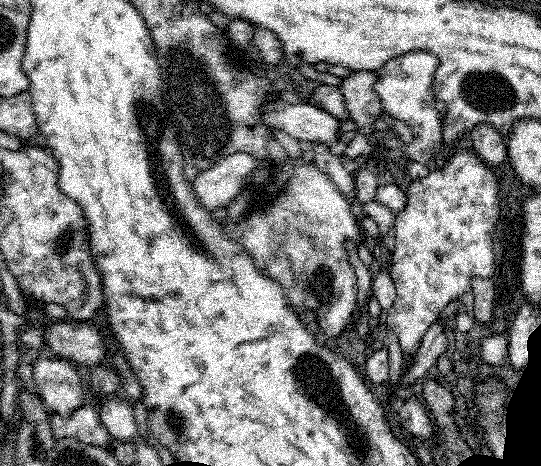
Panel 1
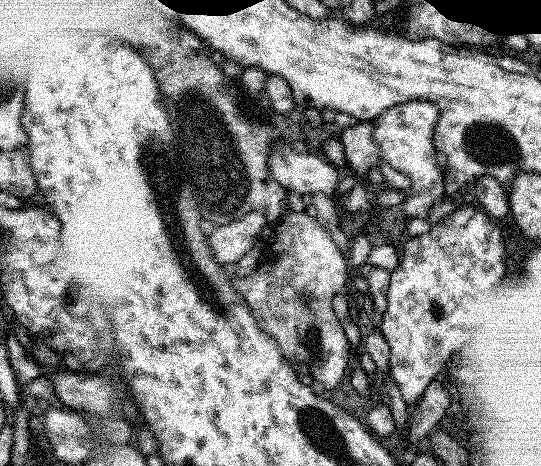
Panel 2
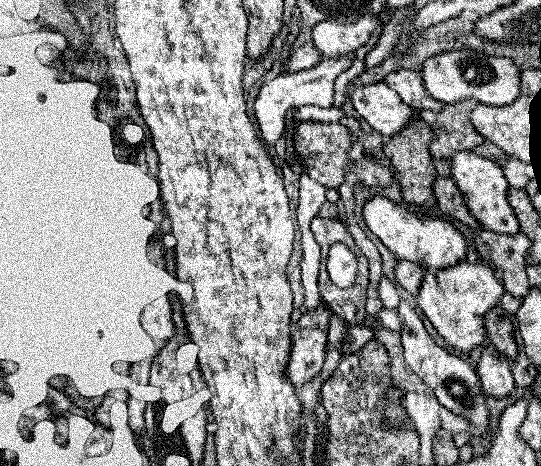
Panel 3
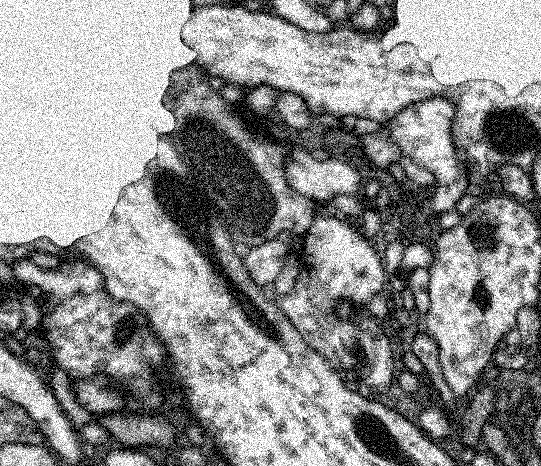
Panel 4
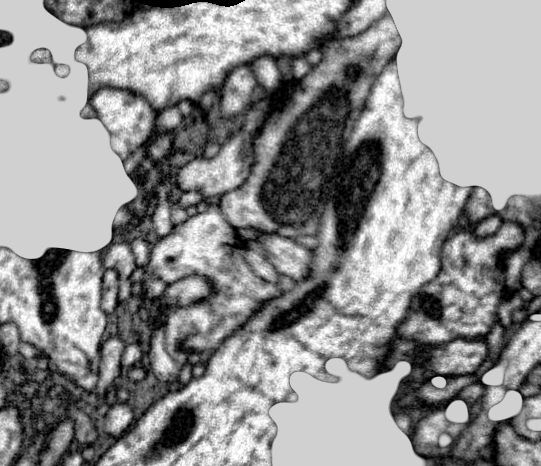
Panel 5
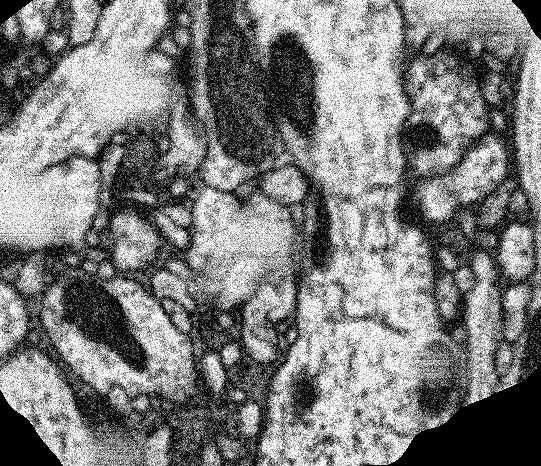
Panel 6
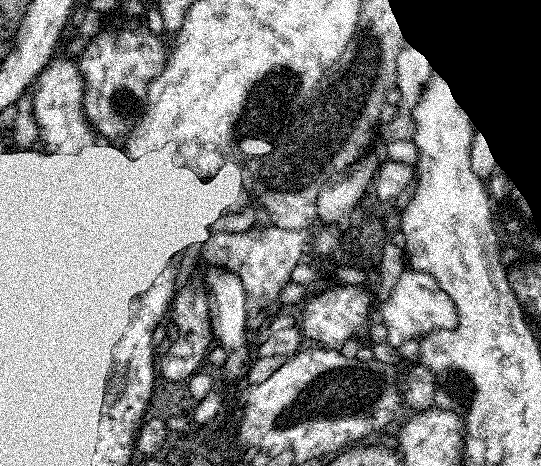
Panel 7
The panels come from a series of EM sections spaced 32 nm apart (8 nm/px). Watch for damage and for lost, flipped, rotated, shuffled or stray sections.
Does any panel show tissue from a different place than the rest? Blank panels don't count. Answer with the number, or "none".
3

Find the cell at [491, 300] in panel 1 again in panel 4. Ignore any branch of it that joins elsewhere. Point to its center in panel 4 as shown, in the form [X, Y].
[530, 323]

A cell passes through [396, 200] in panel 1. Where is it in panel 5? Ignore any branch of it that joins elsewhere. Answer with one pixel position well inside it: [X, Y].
[118, 256]

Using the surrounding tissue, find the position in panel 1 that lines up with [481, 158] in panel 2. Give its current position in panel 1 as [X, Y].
[478, 104]

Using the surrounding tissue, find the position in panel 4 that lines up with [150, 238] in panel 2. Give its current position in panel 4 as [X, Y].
[190, 269]

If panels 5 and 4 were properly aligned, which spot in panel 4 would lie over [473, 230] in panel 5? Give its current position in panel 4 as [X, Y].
[64, 264]

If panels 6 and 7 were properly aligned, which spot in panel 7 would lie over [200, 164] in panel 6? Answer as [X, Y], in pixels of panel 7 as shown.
[316, 215]

